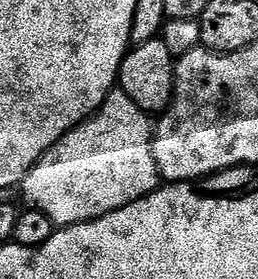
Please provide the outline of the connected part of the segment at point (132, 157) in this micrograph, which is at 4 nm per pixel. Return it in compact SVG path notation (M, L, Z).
M114 88L89 121L81 123L69 134L62 136L48 155L30 168L19 184L19 191L21 190L25 197L24 205L30 210L43 212L43 216L51 219L54 227L64 228L102 218L147 196L163 182L153 155L154 133L154 119L141 111L139 104L135 104L131 96L127 96L119 88Z

